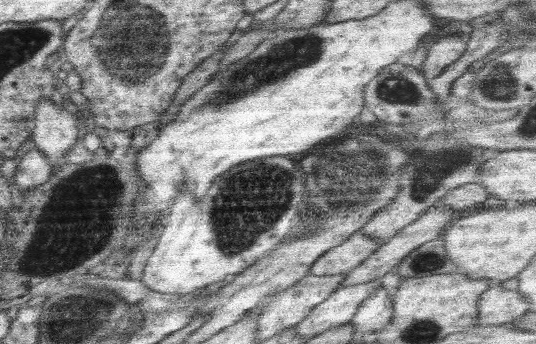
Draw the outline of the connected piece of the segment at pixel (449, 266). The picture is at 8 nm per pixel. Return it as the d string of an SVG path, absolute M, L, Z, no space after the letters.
M439 236L408 252L408 255L405 255L400 263L392 267L391 271L405 279L428 277L428 275L436 275L436 273L452 273L454 269L456 269L456 265L452 261L448 261L443 238Z

